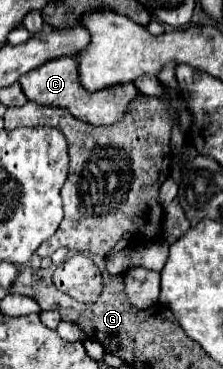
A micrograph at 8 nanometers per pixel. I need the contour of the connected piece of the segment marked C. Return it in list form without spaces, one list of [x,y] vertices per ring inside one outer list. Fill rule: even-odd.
[[[62,57],[54,59],[50,63],[44,63],[42,67],[26,73],[20,79],[22,91],[28,97],[28,101],[34,101],[38,105],[56,105],[56,107],[68,107],[74,117],[90,123],[90,125],[114,125],[126,115],[130,103],[138,97],[138,89],[134,83],[126,83],[124,87],[108,87],[106,91],[90,93],[82,87],[78,77],[78,61],[76,57]]]

